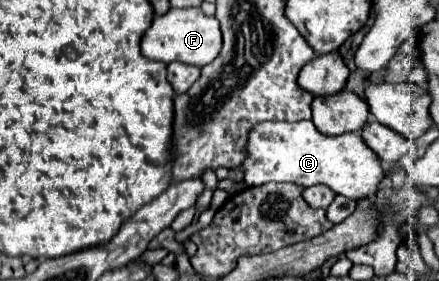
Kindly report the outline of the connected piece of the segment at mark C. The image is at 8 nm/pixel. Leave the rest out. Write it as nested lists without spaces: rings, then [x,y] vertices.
[[[311,120],[303,122],[261,122],[257,130],[251,132],[247,144],[249,158],[243,162],[245,182],[249,186],[261,186],[267,182],[293,182],[297,186],[325,184],[335,194],[351,200],[363,200],[379,192],[385,170],[375,152],[361,140],[359,134],[325,136],[317,132]]]

